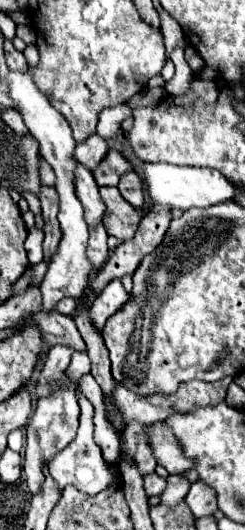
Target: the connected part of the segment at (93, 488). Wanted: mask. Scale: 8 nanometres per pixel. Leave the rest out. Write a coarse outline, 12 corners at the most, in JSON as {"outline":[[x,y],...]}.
{"outline":[[80,392],[76,438],[48,464],[60,488],[98,494],[118,468],[94,442],[94,407]]}

